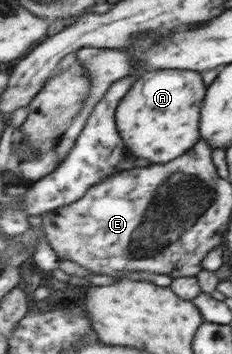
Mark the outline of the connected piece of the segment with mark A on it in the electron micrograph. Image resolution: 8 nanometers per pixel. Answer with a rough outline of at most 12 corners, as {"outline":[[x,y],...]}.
{"outline":[[144,74],[116,114],[128,150],[170,162],[200,140],[202,74]]}

